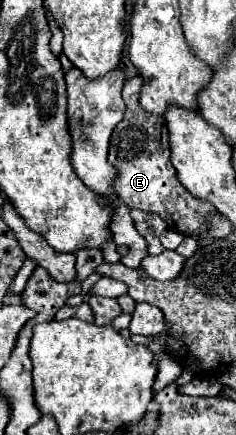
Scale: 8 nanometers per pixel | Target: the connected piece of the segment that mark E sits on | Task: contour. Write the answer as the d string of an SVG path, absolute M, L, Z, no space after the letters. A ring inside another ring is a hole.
M136 76L132 80L126 80L122 90L122 98L126 102L126 114L124 120L112 132L108 152L108 162L118 170L112 188L116 196L124 204L128 204L128 208L154 212L162 216L162 220L168 224L168 230L176 230L184 236L196 236L196 232L204 228L204 216L212 216L216 210L212 208L212 204L194 198L184 186L180 186L174 166L170 162L166 120L142 110L142 106L138 104L140 88L142 78Z

